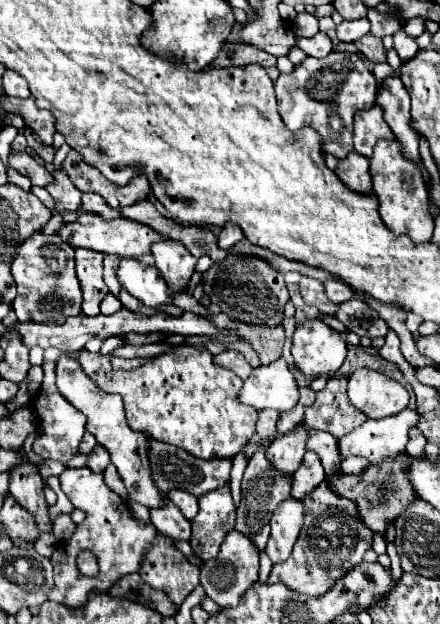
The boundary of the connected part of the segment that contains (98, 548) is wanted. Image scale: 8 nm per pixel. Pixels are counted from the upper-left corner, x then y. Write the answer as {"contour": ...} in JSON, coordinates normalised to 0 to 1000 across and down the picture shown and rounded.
{"contour":[[[200,748],[186,752],[150,752],[136,761],[141,771],[141,784],[155,793],[159,806],[173,816],[186,816],[195,822],[195,832],[186,835],[186,851],[191,851],[191,880],[205,880],[218,893],[223,893],[223,905],[227,905],[227,918],[214,925],[218,934],[195,934],[195,954],[205,944],[227,944],[227,947],[245,947],[255,941],[259,931],[268,931],[273,925],[291,921],[291,918],[314,918],[318,905],[332,893],[332,883],[341,880],[341,873],[355,864],[355,848],[341,838],[314,838],[286,803],[277,796],[268,796],[232,768],[232,761],[209,758]]]}

